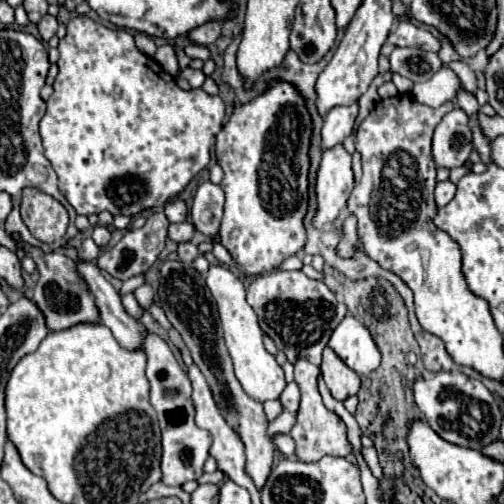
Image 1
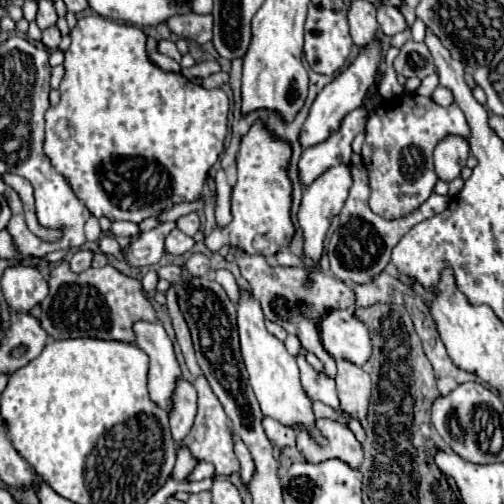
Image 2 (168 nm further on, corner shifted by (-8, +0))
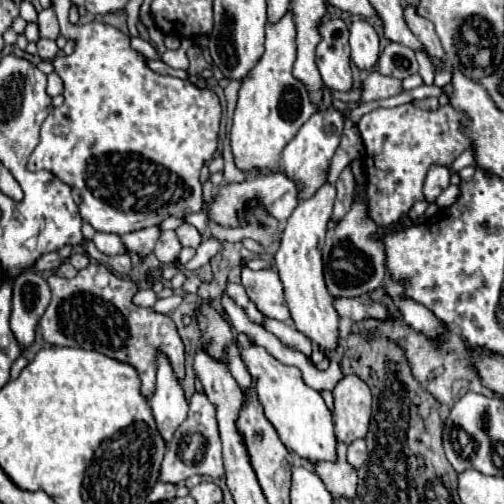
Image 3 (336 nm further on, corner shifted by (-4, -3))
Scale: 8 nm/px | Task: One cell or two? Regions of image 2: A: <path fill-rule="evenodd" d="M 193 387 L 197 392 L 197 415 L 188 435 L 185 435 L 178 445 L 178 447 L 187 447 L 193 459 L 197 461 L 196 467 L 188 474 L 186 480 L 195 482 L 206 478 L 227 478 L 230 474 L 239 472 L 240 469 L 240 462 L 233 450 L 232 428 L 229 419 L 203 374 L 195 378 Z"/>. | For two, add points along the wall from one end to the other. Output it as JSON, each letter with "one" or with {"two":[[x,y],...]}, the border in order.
{"A":{"two":[[197,463],[200,461],[208,462],[214,468],[216,476]]}}

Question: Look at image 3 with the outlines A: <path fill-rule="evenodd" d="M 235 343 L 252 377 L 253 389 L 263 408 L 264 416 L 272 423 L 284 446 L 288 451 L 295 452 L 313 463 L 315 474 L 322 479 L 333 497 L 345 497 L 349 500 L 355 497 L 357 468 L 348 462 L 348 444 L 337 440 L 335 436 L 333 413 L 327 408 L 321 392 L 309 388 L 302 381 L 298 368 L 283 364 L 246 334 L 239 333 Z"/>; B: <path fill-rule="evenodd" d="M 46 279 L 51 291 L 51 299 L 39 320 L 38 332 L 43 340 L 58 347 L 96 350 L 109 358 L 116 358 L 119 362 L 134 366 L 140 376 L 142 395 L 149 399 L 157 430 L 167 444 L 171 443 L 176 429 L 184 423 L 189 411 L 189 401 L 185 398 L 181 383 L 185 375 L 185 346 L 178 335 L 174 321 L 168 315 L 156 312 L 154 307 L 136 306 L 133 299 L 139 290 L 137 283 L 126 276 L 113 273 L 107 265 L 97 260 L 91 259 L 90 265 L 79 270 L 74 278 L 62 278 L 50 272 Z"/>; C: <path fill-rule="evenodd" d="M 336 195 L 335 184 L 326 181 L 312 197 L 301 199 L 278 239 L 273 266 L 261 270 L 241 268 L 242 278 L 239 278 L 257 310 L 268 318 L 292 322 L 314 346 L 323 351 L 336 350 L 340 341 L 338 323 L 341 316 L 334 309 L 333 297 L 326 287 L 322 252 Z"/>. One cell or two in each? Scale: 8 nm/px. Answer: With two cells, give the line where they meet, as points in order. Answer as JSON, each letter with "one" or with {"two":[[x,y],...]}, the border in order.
{"A":{"two":[[337,440],[335,442],[336,458],[334,460],[321,460],[313,463]]},"B":{"two":[[180,381],[175,376],[167,358],[158,351],[154,359],[154,389],[149,398]]},"C":{"two":[[273,264],[278,273],[288,314],[292,321]]}}

